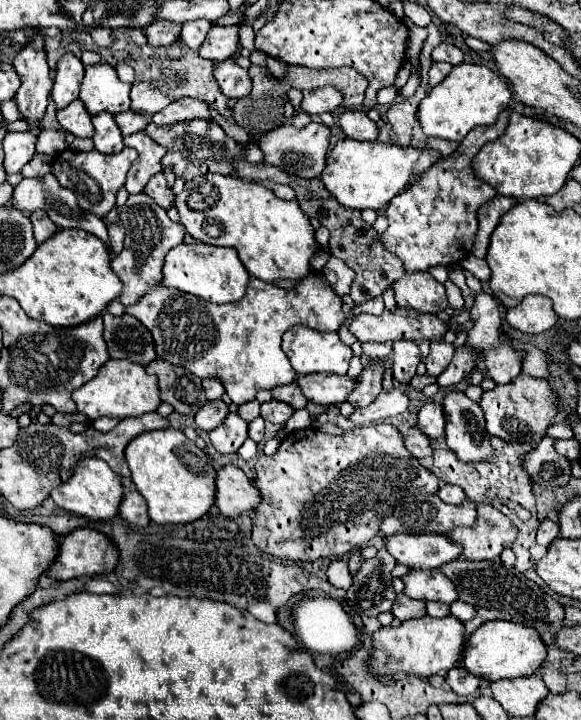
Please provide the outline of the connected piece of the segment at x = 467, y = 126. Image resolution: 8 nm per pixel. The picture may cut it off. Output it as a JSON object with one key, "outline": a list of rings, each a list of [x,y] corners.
{"outline":[[[461,63],[453,67],[451,73],[427,93],[427,97],[419,103],[417,117],[425,137],[459,143],[477,125],[493,125],[493,121],[497,121],[497,115],[507,109],[509,99],[511,91],[507,81],[503,81],[495,71],[483,65]]]}

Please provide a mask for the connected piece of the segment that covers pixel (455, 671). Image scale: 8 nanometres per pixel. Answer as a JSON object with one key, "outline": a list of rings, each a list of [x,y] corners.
{"outline":[[[453,667],[453,669],[447,671],[445,681],[451,685],[451,689],[453,689],[457,695],[473,695],[473,693],[479,689],[481,677],[469,673],[469,671],[463,669],[463,667]]]}

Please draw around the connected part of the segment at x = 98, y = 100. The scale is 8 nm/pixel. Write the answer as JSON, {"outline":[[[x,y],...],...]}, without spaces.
{"outline":[[[99,63],[85,67],[85,79],[81,83],[79,99],[85,103],[91,115],[99,115],[103,111],[117,115],[129,109],[129,91],[131,85],[121,83],[111,65]]]}

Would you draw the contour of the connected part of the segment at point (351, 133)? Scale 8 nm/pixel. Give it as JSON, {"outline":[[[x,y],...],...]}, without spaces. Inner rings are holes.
{"outline":[[[359,109],[343,111],[339,117],[339,125],[349,139],[357,139],[357,141],[377,139],[377,125],[365,115],[365,111],[359,111]]]}

